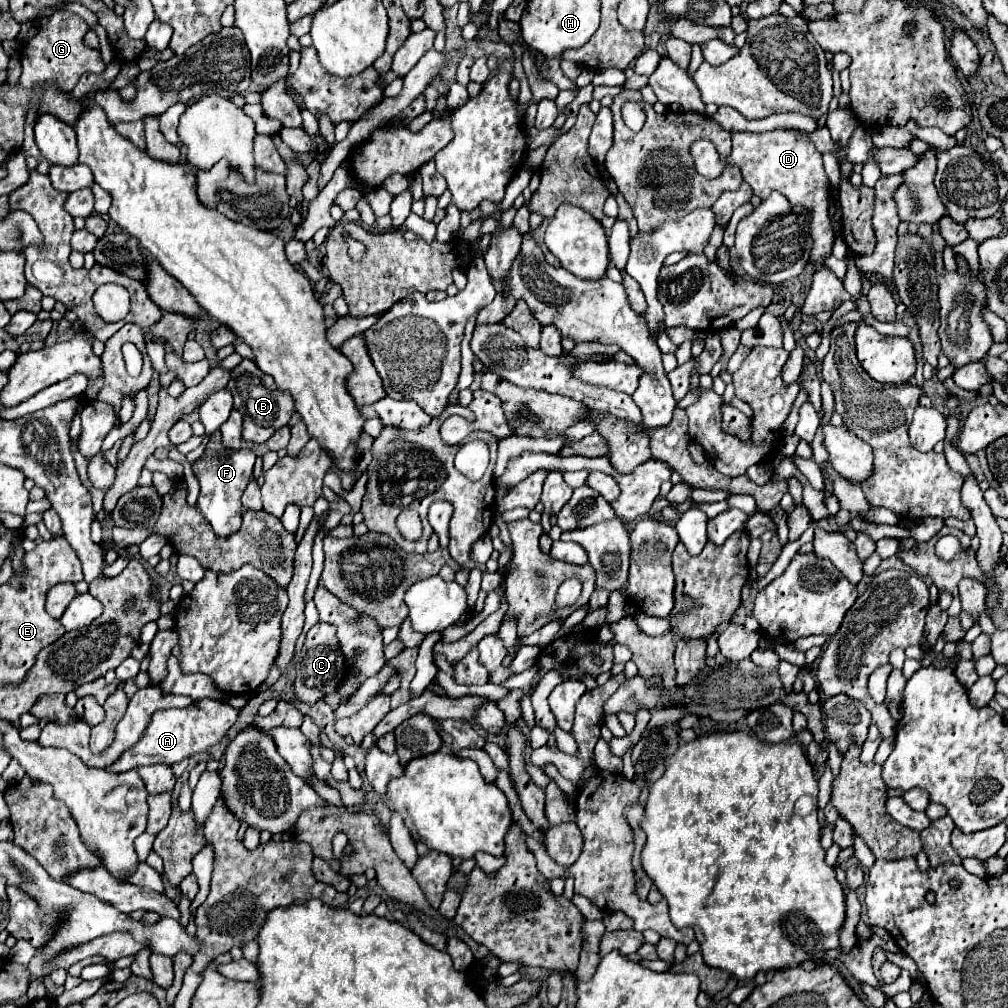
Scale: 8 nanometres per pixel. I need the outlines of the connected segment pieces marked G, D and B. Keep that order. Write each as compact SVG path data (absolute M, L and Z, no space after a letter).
M63 10L49 16L49 22L43 24L39 34L31 42L21 46L19 56L21 56L23 74L19 82L25 88L31 88L33 84L43 84L43 82L55 82L61 90L71 92L83 74L87 72L101 74L107 68L107 64L103 62L99 50L93 50L83 44L85 34L87 34L87 24L77 14Z
M777 128L773 132L735 132L733 134L733 150L727 158L729 164L737 166L743 174L743 180L751 186L753 194L765 200L773 190L779 190L793 206L803 206L811 214L811 258L809 262L825 260L831 254L835 230L829 220L829 178L823 170L821 154L815 146L799 136L795 130Z
M243 358L243 362L231 370L231 380L225 388L233 394L235 408L243 414L243 438L245 440L251 440L251 442L269 440L277 428L289 424L295 412L291 396L287 392L279 392L273 378L263 374L257 368L257 364L249 358Z

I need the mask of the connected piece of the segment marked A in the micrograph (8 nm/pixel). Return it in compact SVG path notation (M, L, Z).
M199 700L193 702L189 708L181 708L181 710L159 710L153 714L153 720L147 726L143 738L137 744L133 744L129 750L125 750L121 758L107 770L125 772L143 764L159 764L159 762L175 764L193 754L207 752L227 734L227 730L235 724L235 720L237 720L237 710L217 700Z

